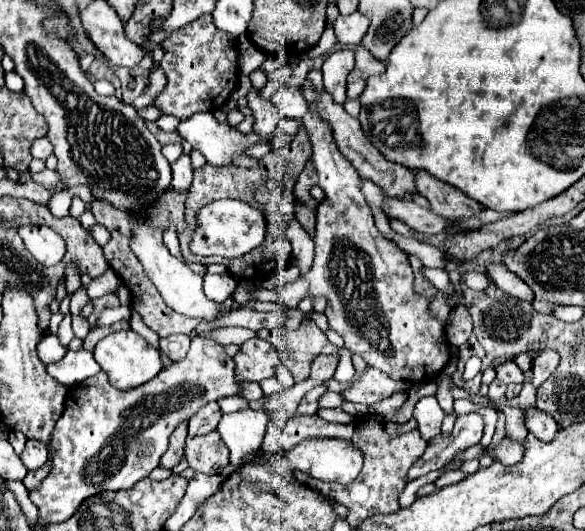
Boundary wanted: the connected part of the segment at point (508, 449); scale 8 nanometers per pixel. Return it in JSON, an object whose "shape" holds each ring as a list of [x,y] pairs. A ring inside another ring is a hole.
{"shape":[[[502,440],[494,450],[488,448],[488,454],[492,454],[496,460],[500,460],[502,464],[516,464],[522,460],[522,442],[510,442],[510,440]]]}

